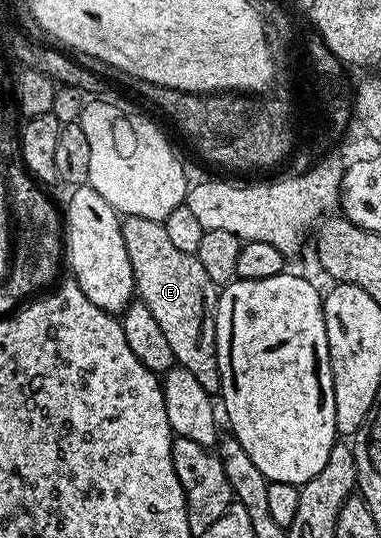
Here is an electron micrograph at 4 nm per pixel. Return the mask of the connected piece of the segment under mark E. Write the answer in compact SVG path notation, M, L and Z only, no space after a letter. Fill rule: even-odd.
M125 216L122 239L133 268L136 293L156 317L165 340L178 365L187 369L201 383L201 388L215 396L219 394L217 364L216 316L219 288L206 275L198 257L176 248L167 235L164 223L145 217Z

